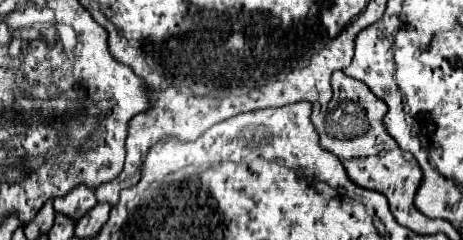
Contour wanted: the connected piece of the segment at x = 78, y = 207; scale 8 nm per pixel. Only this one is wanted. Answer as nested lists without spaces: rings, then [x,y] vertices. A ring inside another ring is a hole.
[[[78,184],[78,188],[72,188],[68,196],[58,196],[54,200],[54,210],[62,212],[74,220],[82,218],[92,206],[96,204],[96,194],[86,184]]]

